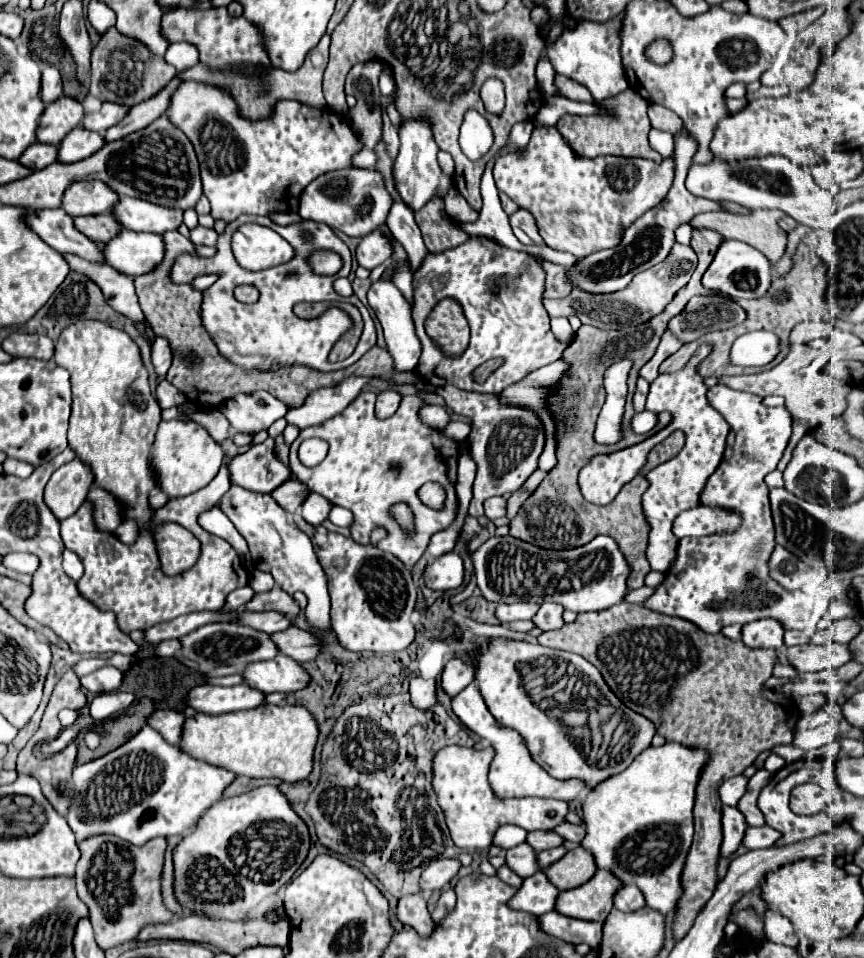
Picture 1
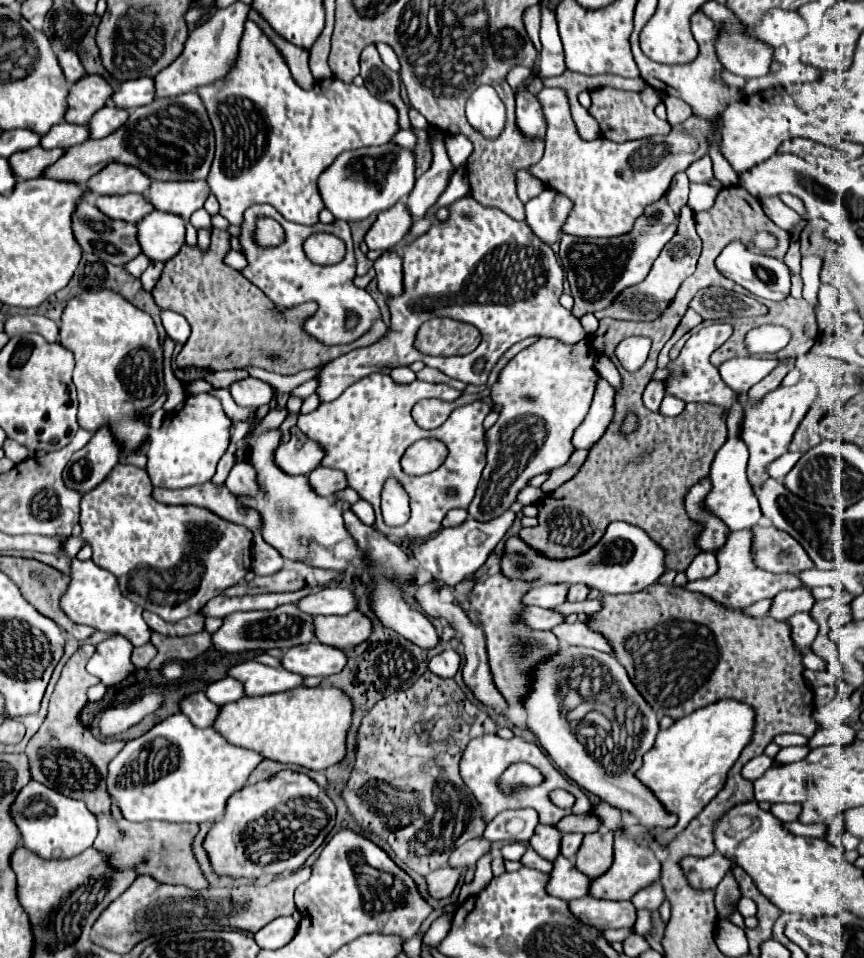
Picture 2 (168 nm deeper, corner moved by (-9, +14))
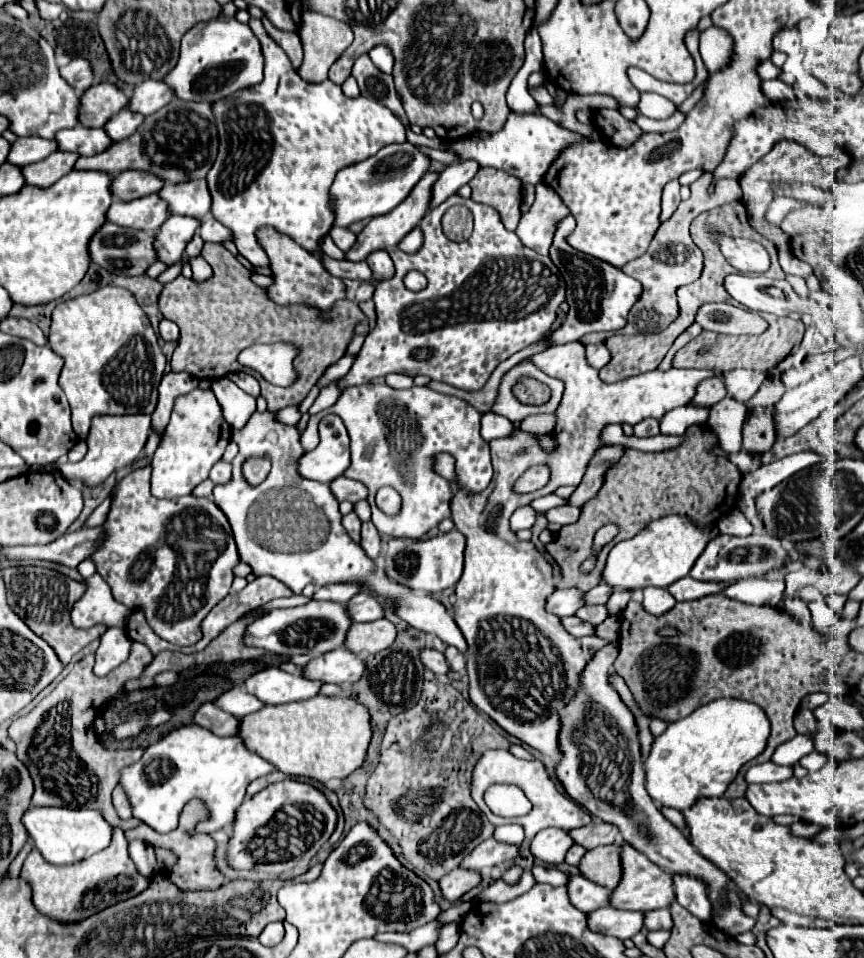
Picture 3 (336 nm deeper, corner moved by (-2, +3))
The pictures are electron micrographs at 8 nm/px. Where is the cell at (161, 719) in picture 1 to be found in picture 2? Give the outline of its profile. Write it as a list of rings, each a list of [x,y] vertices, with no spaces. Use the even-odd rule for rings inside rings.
[[[196,692],[196,694],[192,694],[180,702],[180,710],[188,718],[192,718],[192,722],[196,722],[196,726],[208,728],[214,724],[216,716],[220,712],[220,706],[210,702],[204,692]]]

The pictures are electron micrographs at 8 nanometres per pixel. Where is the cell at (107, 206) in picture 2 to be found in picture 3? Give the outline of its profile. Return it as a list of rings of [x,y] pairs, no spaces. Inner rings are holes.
[[[157,193],[123,203],[115,201],[107,209],[107,221],[121,225],[121,227],[131,227],[131,229],[145,229],[147,233],[155,233],[159,225],[167,217],[167,205],[165,201],[159,199]]]

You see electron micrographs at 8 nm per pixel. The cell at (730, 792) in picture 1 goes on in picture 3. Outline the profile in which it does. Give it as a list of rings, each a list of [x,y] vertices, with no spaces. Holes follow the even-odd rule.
[[[771,761],[763,763],[763,765],[753,765],[745,779],[747,783],[773,783],[773,781],[783,781],[783,779],[789,779],[793,775],[793,769],[789,767],[779,767]]]

